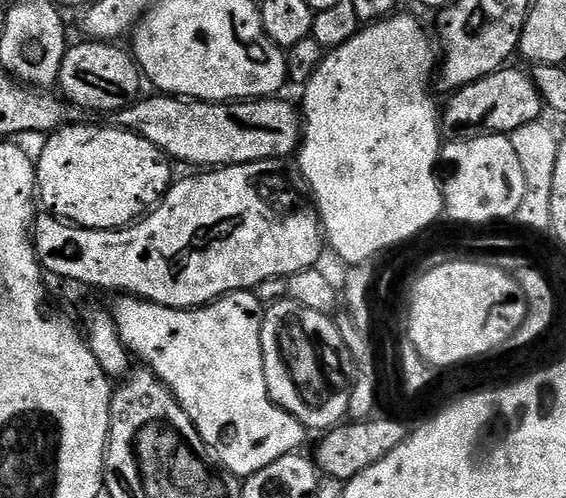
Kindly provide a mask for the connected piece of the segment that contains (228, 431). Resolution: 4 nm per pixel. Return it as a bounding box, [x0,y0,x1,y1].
[110,290,306,476]

